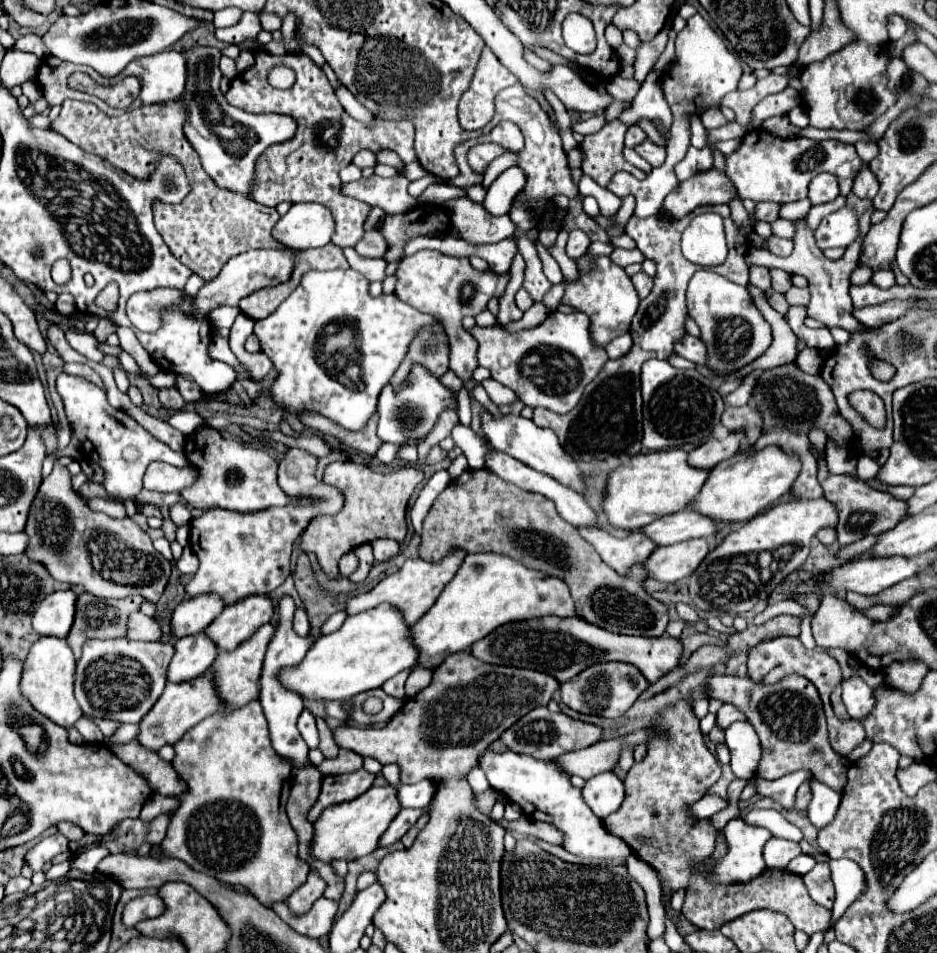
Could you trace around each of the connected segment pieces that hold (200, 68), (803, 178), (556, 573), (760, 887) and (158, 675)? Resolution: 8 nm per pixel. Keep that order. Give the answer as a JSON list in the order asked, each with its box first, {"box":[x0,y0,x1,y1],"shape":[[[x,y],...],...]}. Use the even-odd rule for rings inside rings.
[{"box":[182,46,296,194],"shape":[[[194,46],[184,52],[188,66],[188,80],[182,102],[186,106],[184,136],[200,156],[202,168],[212,176],[220,188],[250,194],[254,176],[254,160],[270,146],[280,140],[290,140],[296,132],[296,122],[282,114],[248,114],[240,108],[230,106],[220,92],[222,72],[218,68],[220,50],[210,46]]]},{"box":[726,130,862,202],"shape":[[[752,130],[742,138],[736,152],[728,156],[726,176],[736,186],[740,198],[750,198],[754,202],[794,202],[808,194],[808,184],[820,172],[836,172],[844,162],[852,164],[852,170],[860,170],[862,160],[858,158],[852,144],[838,140],[810,140],[810,138],[778,138],[766,130]]]},{"box":[420,470,668,636],"shape":[[[466,470],[460,478],[452,480],[436,498],[424,520],[420,558],[440,562],[454,548],[468,554],[504,554],[532,570],[564,580],[576,600],[578,616],[604,630],[616,634],[662,636],[668,626],[668,606],[648,596],[640,582],[616,574],[600,554],[596,554],[594,546],[588,544],[572,524],[560,518],[556,506],[552,506],[548,498],[508,484],[490,470]]]},{"box":[682,832,832,934],"shape":[[[718,832],[716,838],[716,850],[712,856],[704,858],[704,862],[700,862],[700,870],[696,870],[696,874],[692,874],[692,890],[686,890],[686,900],[682,906],[682,914],[698,928],[702,930],[718,930],[722,924],[732,922],[752,910],[772,910],[772,912],[782,912],[784,916],[788,916],[788,920],[794,924],[796,930],[802,930],[806,934],[814,934],[814,932],[824,932],[830,926],[832,920],[831,911],[816,902],[812,902],[808,888],[804,886],[802,876],[788,872],[788,870],[772,870],[766,868],[764,874],[756,876],[752,882],[736,882],[732,886],[712,886],[712,882],[708,882],[708,870],[712,868],[712,862],[716,858],[724,856],[726,850],[726,842],[724,842],[724,832]]]},{"box":[74,638,174,722],"shape":[[[90,638],[76,666],[74,694],[84,714],[114,722],[140,722],[166,686],[166,668],[174,646],[166,642],[136,642],[128,638]]]}]

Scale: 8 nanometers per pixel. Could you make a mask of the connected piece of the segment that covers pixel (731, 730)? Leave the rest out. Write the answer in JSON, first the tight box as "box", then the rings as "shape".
{"box":[726,720,760,780],"shape":[[[748,720],[734,722],[726,728],[726,744],[730,748],[732,772],[736,778],[750,780],[756,774],[760,760],[760,742],[758,734]]]}

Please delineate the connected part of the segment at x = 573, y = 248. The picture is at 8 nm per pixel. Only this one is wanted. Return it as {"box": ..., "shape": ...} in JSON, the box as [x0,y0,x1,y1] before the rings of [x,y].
{"box":[566,230,590,258],"shape":[[[572,230],[570,232],[570,238],[568,238],[568,244],[566,244],[566,254],[570,258],[578,258],[580,254],[586,252],[586,248],[590,246],[590,238],[586,232],[582,230]]]}

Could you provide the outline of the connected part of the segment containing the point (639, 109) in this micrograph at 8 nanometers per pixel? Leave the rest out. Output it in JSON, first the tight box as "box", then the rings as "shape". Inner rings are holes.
{"box":[620,70,672,128],"shape":[[[658,70],[648,72],[630,108],[620,114],[620,120],[624,120],[624,124],[634,124],[640,118],[648,118],[648,120],[662,120],[662,124],[670,128],[672,112],[668,110],[668,102],[664,102],[664,94],[660,90],[660,76],[662,74]]]}

